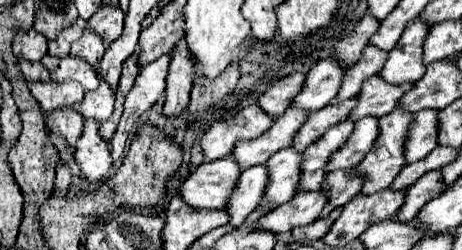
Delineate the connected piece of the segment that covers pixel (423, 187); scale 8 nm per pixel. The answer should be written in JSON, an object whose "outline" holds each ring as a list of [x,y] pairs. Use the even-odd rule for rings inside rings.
{"outline":[[[439,170],[423,174],[417,182],[413,182],[405,190],[405,202],[397,210],[395,220],[397,222],[413,222],[413,218],[417,216],[417,212],[421,210],[421,206],[425,202],[429,202],[433,196],[441,194],[443,190],[445,190],[445,186],[441,184],[441,172]]]}

